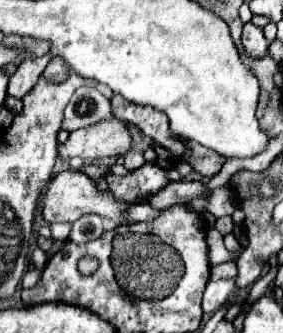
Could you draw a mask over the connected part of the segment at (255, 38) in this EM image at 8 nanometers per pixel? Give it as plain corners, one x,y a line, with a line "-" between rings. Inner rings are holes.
245,24
243,28
243,48
251,58
263,58
267,54
267,40
263,36
263,30
257,28
255,24

